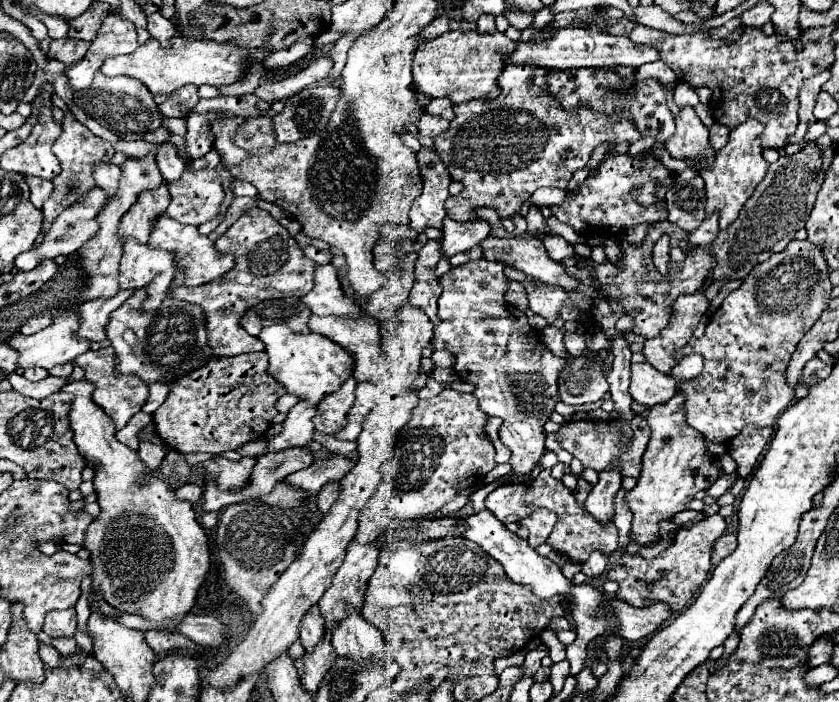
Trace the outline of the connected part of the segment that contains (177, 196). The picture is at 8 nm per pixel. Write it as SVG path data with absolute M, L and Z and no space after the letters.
M177 135L171 137L171 141L177 145L177 155L185 161L185 171L183 175L173 181L173 183L167 183L167 189L169 189L169 195L171 195L171 203L169 207L165 209L167 217L183 223L183 225L193 225L193 227L199 227L201 223L207 223L207 221L213 221L219 217L219 211L221 211L221 203L225 199L225 191L221 187L221 177L215 169L199 169L199 171L193 171L191 169L191 159L187 157L187 151L185 151L185 141L179 139Z

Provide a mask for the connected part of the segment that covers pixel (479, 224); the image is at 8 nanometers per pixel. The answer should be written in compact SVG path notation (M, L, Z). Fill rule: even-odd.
M449 217L443 219L443 243L441 251L445 257L453 257L457 253L469 251L471 247L479 245L489 235L491 227L487 221L477 219L469 223L455 223Z

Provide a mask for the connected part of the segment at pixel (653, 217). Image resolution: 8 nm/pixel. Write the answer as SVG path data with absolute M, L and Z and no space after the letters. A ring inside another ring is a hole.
M615 153L607 157L593 175L589 175L579 187L573 197L565 197L561 205L551 205L549 209L559 221L565 221L571 225L577 233L609 233L609 235L619 235L625 229L631 229L639 223L655 223L667 219L667 209L665 209L665 193L673 187L675 175L661 163L655 161L655 165L643 165L643 167L633 167L635 157L629 153ZM651 169L655 169L655 181L659 189L655 191L655 205L641 205L639 201L633 199L633 191L649 181Z

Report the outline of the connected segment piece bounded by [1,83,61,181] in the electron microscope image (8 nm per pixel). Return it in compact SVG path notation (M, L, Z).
M43 83L41 87L39 87L39 95L43 97L43 105L41 105L41 111L39 111L39 115L37 115L37 123L35 123L35 127L31 129L31 135L23 141L23 143L19 143L17 147L13 147L13 149L7 149L7 153L3 153L1 155L1 169L5 169L5 171L17 171L17 173L23 173L23 175L33 175L33 177L41 177L41 179L47 179L47 181L51 181L53 177L57 177L59 173L61 173L61 165L59 165L59 159L55 157L55 153L53 153L53 143L55 143L55 139L59 137L59 133L61 133L61 127L59 127L59 123L53 119L53 113L51 113L51 93L53 91L53 85L51 83Z

